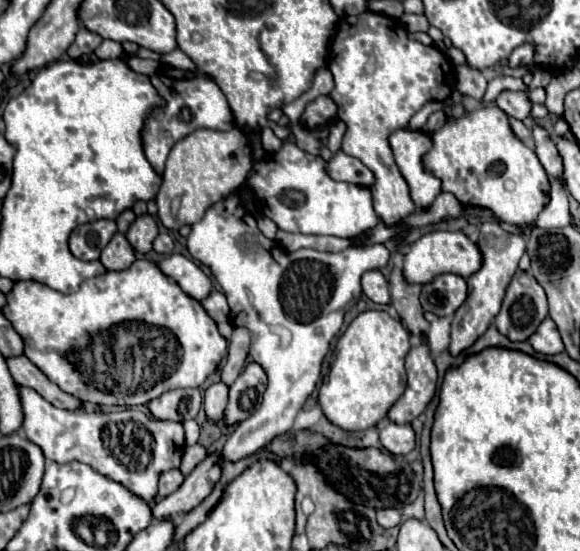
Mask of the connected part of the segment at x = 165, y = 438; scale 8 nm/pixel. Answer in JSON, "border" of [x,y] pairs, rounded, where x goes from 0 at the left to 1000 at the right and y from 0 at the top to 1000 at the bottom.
{"border":[[[33,704],[40,730],[40,780],[60,802],[81,835],[91,838],[143,838],[171,860],[209,875],[250,911],[271,904],[271,875],[281,857],[302,853],[312,842],[319,788],[312,766],[271,762],[243,744],[209,748],[122,748],[88,737],[53,704]]]}

